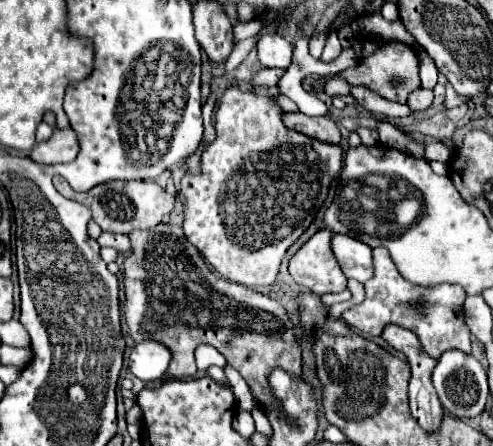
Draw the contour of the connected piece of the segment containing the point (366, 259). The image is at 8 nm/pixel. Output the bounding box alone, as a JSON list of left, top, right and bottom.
[332,234,374,284]

